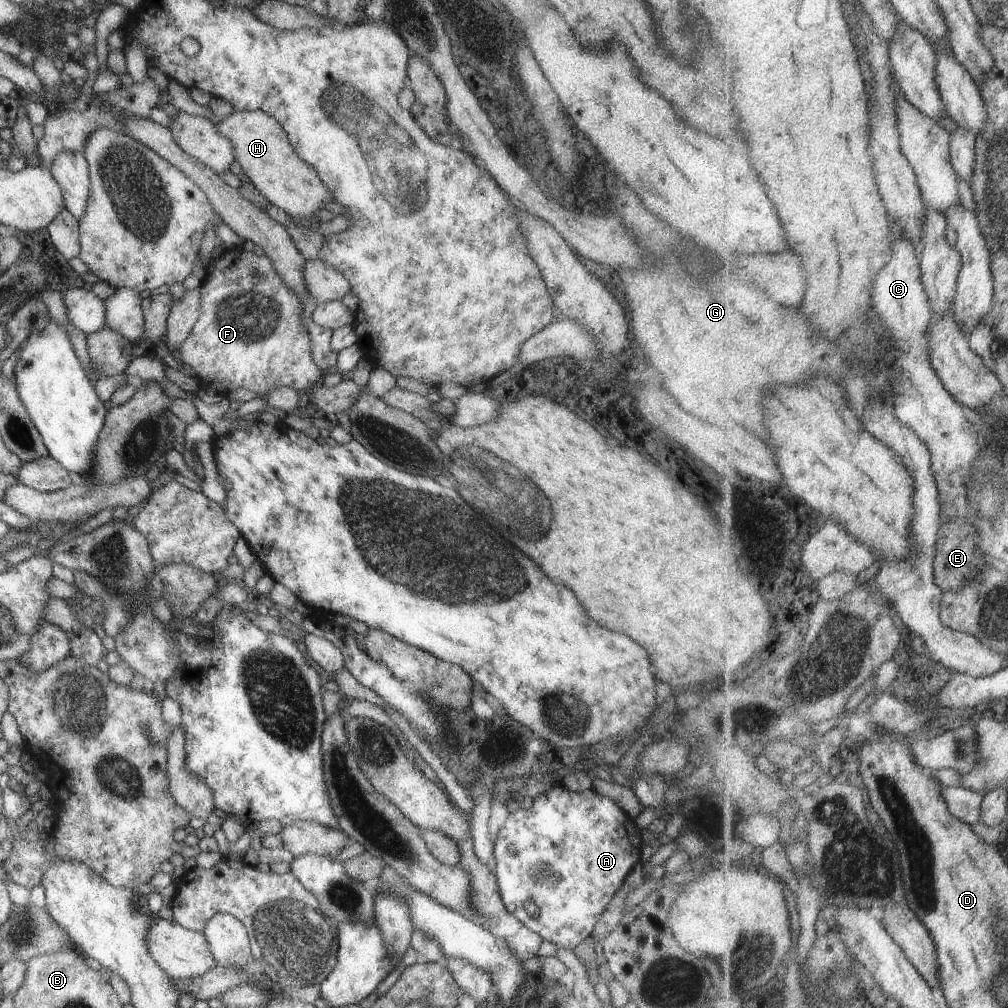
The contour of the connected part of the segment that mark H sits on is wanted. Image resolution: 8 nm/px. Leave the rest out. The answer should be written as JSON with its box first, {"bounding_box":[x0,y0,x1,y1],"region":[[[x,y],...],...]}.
{"bounding_box":[216,110,331,222],"region":[[[257,110],[234,111],[216,126],[219,134],[231,140],[234,160],[243,171],[242,178],[254,185],[263,198],[293,220],[318,222],[315,212],[331,202],[331,192],[318,180],[315,168],[295,154],[285,132],[271,116]]]}

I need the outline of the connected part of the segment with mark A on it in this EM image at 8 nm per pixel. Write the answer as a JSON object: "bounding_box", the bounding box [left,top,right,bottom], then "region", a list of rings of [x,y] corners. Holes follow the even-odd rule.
{"bounding_box":[491,785,643,949],"region":[[[559,785],[545,790],[541,796],[533,798],[505,818],[494,840],[492,854],[495,865],[491,871],[507,913],[543,941],[573,949],[591,935],[597,918],[621,886],[627,872],[640,861],[643,843],[634,820],[609,798],[597,795],[591,788],[583,792],[570,792]],[[525,900],[533,900],[537,916],[527,914]]]}

